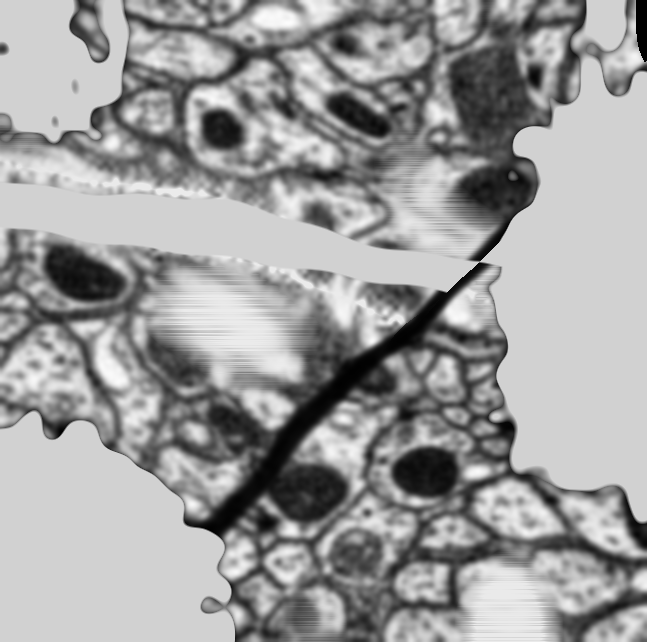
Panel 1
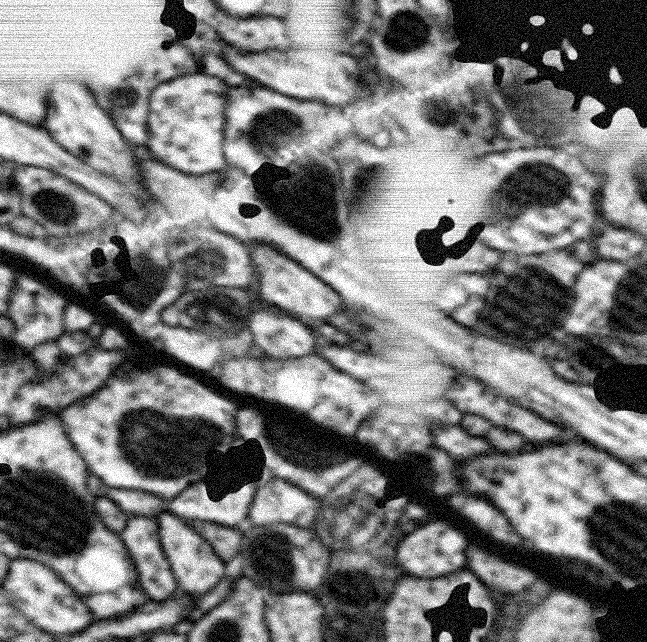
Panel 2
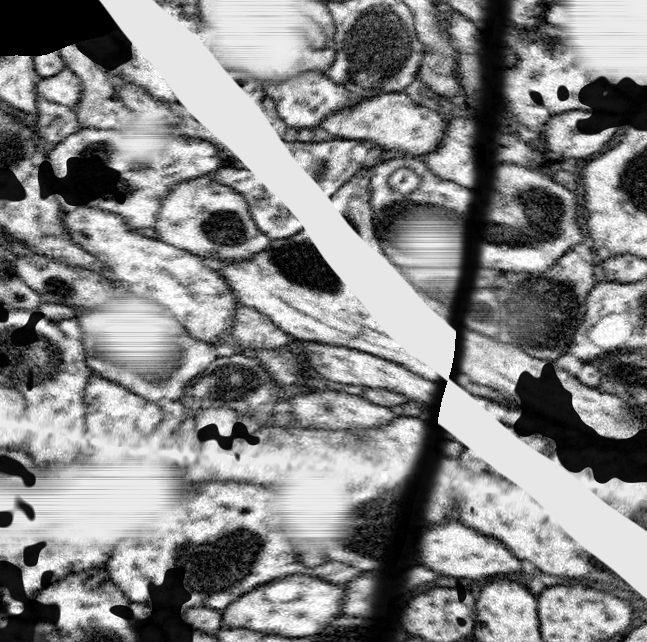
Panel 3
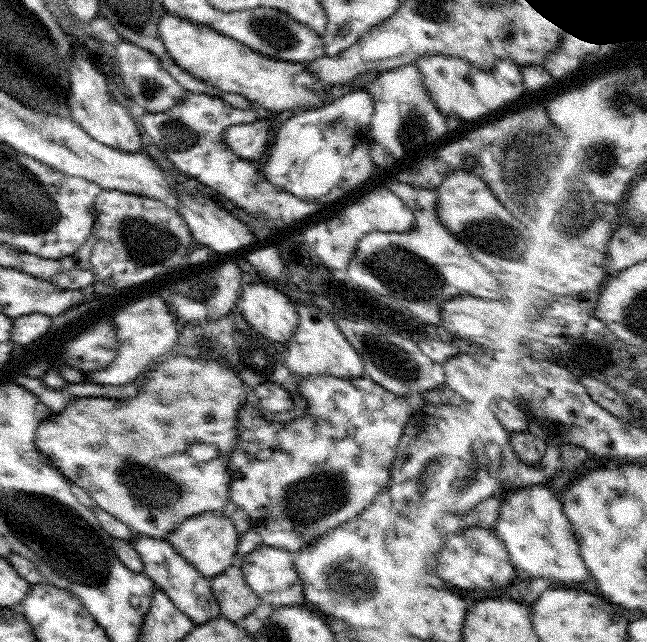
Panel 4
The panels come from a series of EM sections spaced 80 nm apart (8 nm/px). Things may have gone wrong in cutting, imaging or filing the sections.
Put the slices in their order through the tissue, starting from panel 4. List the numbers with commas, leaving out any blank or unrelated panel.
4, 1, 2, 3

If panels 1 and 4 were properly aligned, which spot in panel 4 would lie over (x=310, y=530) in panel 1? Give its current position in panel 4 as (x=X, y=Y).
(x=304, y=540)

